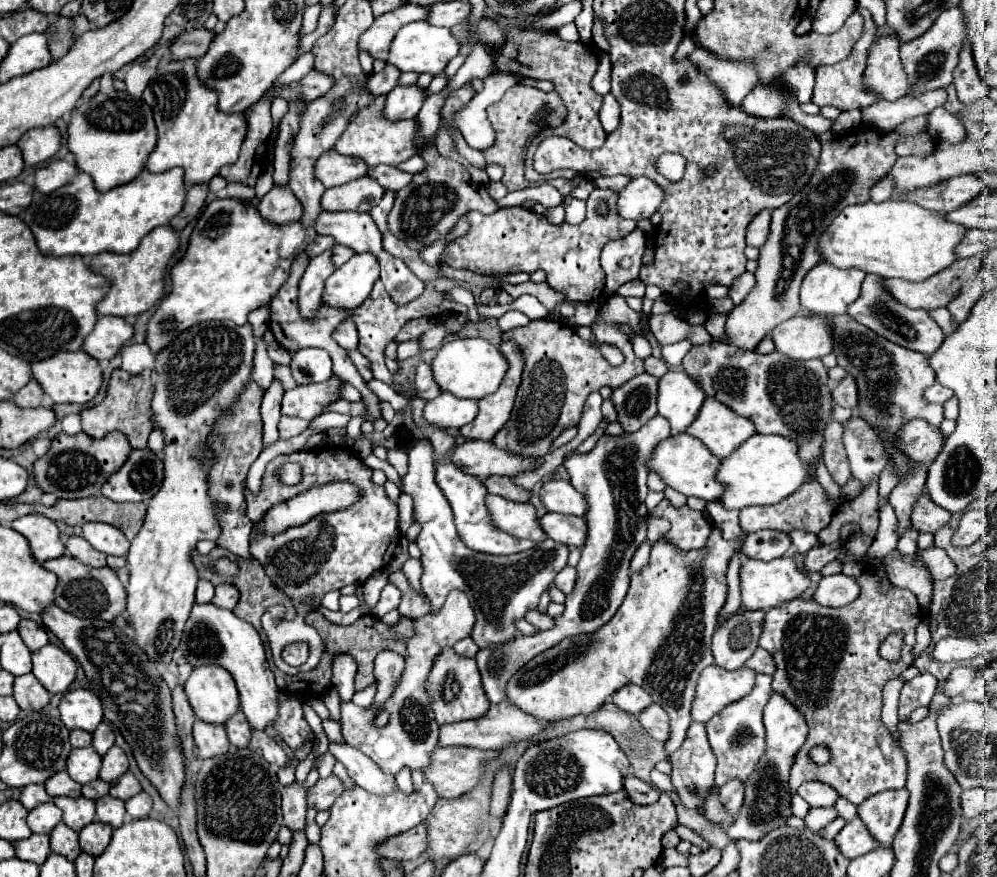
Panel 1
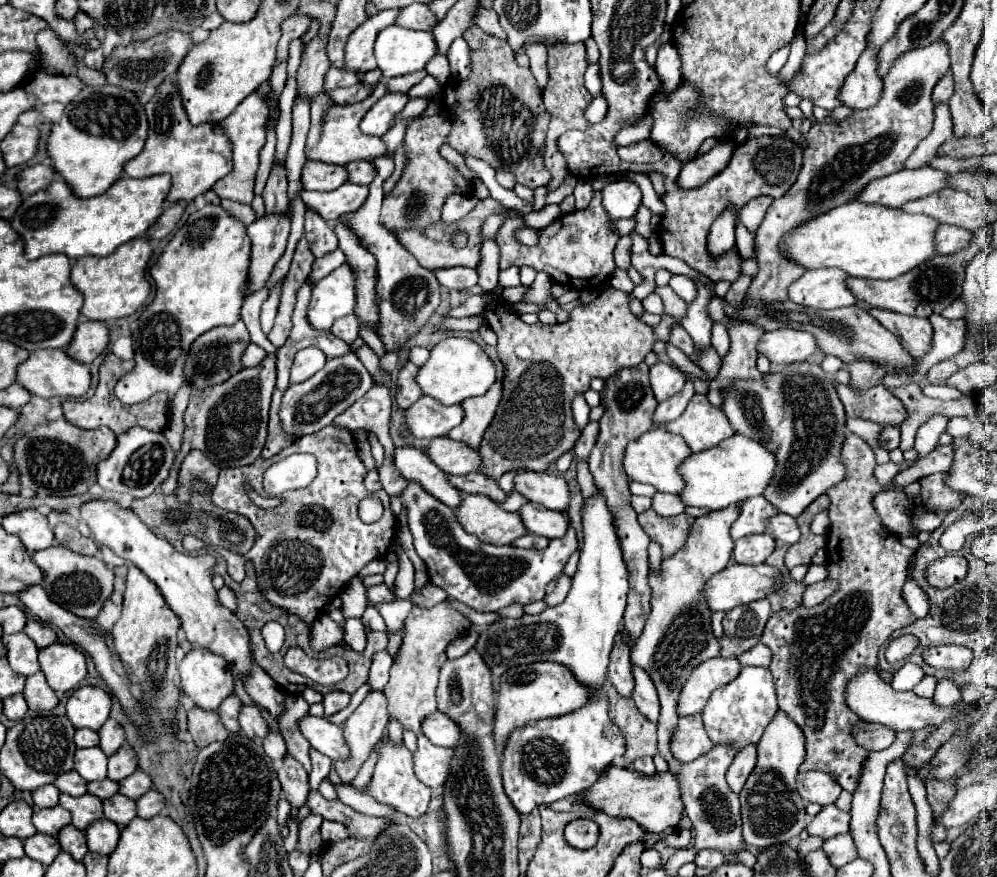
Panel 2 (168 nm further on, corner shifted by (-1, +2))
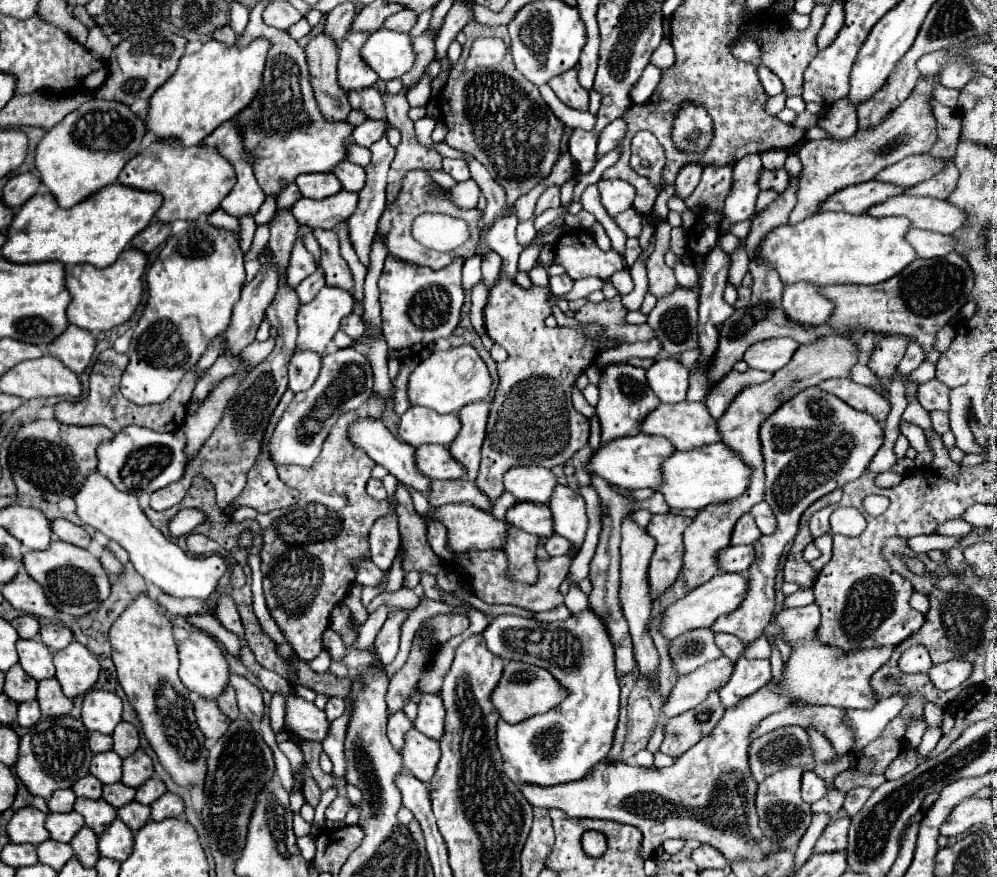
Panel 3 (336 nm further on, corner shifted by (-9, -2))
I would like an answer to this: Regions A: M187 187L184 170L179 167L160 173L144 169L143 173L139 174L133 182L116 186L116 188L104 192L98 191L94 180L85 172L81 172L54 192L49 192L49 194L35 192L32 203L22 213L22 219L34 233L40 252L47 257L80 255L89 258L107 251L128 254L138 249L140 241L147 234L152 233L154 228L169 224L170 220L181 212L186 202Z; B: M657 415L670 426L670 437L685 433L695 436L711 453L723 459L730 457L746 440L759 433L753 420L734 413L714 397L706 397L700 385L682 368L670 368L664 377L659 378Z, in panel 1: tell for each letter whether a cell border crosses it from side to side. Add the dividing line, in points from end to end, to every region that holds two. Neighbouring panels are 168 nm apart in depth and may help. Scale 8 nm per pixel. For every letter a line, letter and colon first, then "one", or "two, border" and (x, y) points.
A: one
B: two, border (707, 397), (686, 430), (687, 432)

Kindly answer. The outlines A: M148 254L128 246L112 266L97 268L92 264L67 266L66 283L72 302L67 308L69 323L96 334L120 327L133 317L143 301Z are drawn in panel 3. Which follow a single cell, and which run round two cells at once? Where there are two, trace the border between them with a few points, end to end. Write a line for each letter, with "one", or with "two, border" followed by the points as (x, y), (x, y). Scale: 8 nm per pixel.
A: one

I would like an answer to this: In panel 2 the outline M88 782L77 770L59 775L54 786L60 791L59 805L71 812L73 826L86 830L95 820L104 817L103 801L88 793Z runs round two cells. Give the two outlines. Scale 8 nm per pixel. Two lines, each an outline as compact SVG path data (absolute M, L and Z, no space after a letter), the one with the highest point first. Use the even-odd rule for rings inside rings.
M70 770L63 775L59 775L54 783L54 786L59 789L60 793L76 797L88 793L87 785L88 782L79 775L77 770Z
M60 793L59 805L71 812L71 824L83 831L93 821L104 817L103 801L89 793L78 797Z

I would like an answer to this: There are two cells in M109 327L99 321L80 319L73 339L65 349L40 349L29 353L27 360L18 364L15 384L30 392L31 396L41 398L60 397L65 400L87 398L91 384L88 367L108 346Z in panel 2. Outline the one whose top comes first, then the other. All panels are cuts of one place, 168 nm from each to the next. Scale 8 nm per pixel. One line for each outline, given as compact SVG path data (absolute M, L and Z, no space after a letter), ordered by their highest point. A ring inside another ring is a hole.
M81 318L64 352L72 360L89 366L108 346L109 330L106 323Z
M40 349L29 353L27 360L18 364L15 384L19 384L19 387L29 391L31 396L81 400L87 398L87 391L91 384L89 369L88 365L72 360L64 349Z

